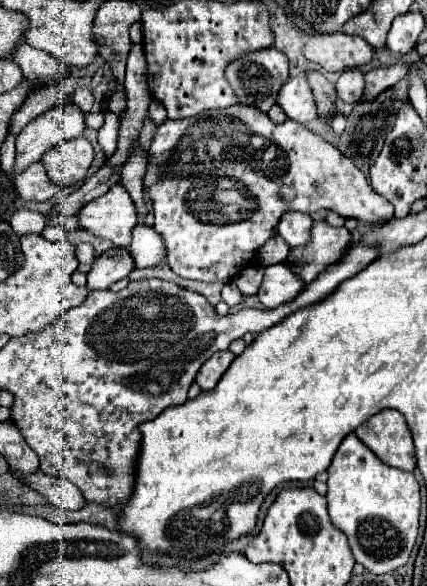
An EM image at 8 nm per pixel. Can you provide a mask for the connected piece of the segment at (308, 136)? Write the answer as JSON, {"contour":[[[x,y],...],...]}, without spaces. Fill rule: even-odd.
{"contour":[[[245,104],[213,108],[193,118],[165,120],[159,124],[151,140],[143,188],[153,202],[153,228],[165,238],[165,246],[169,248],[167,264],[181,278],[193,278],[201,282],[229,282],[241,268],[253,264],[257,248],[261,248],[275,234],[277,222],[287,210],[299,210],[307,214],[317,210],[333,210],[343,218],[355,218],[369,224],[379,220],[387,222],[393,218],[393,206],[373,192],[365,174],[353,164],[351,158],[339,152],[333,142],[289,120],[281,126],[273,124],[263,110]],[[221,178],[229,178],[241,186],[249,184],[247,196],[251,196],[255,208],[239,210],[239,216],[227,216],[223,206],[217,206],[213,198]]]}

